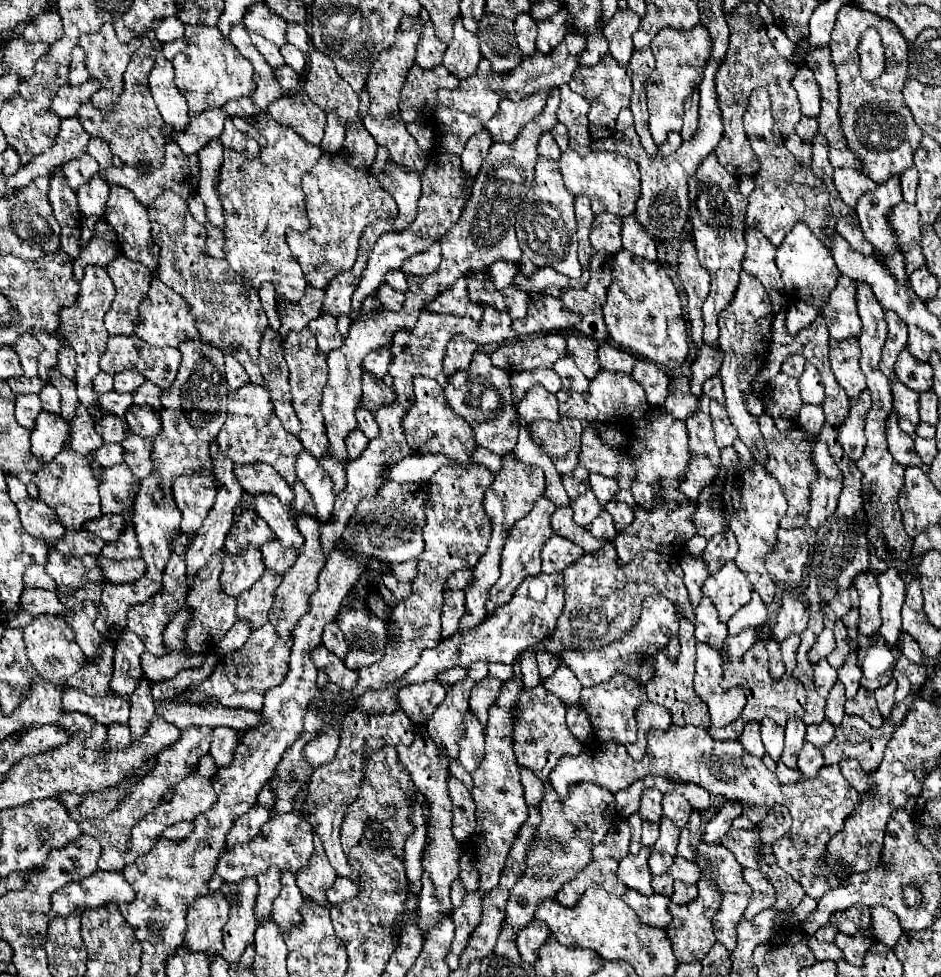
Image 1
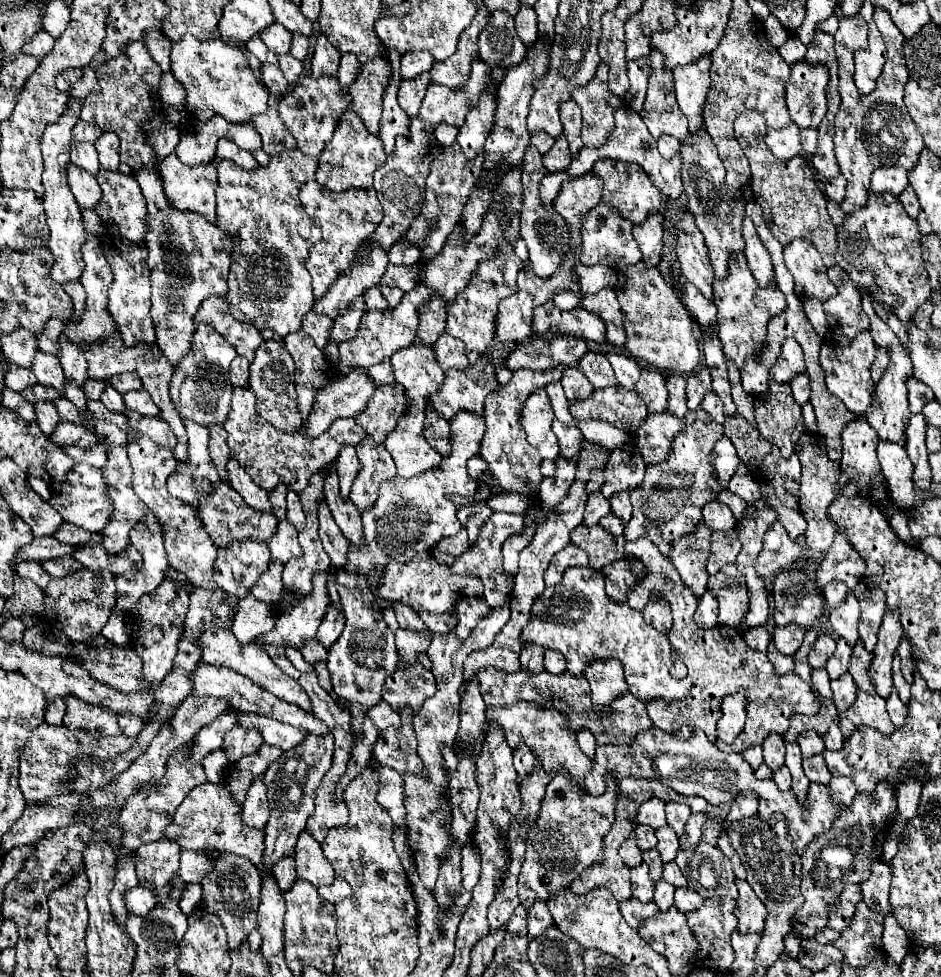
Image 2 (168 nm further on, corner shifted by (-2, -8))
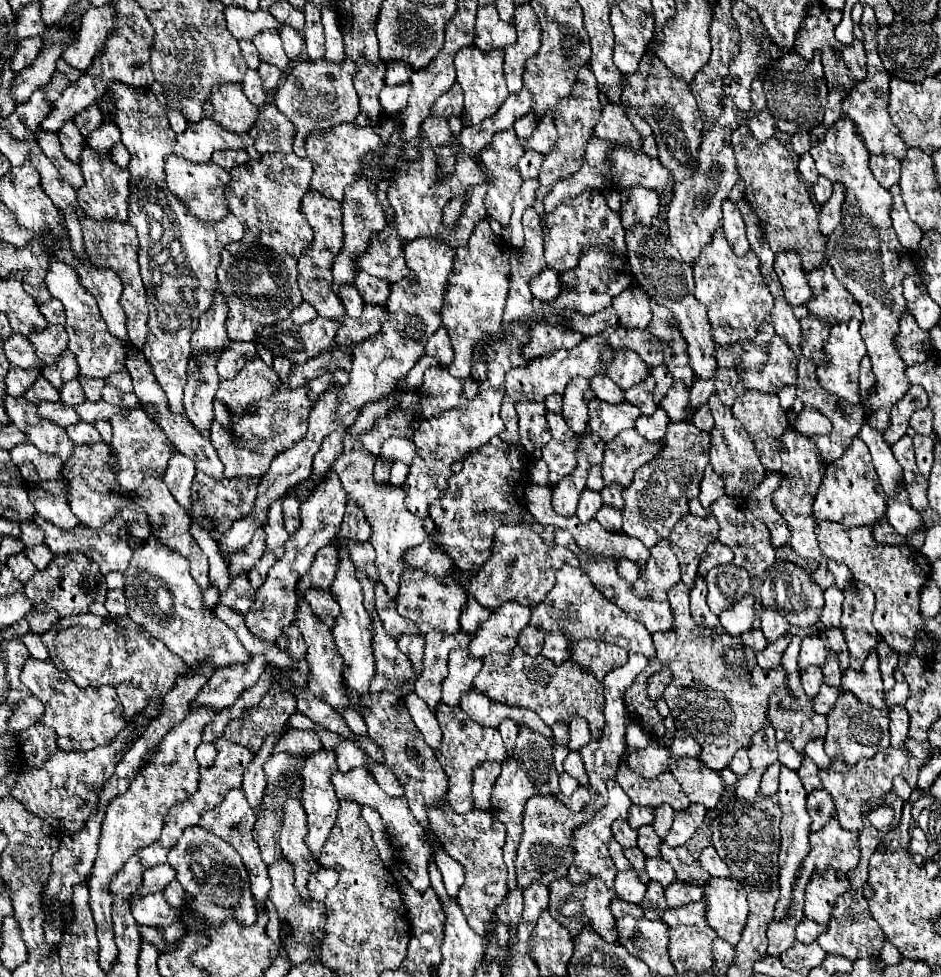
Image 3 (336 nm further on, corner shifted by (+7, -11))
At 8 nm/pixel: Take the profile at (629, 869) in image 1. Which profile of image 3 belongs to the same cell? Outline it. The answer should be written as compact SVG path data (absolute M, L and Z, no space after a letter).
M630 868L626 872L618 872L616 874L614 890L616 890L618 898L622 898L626 902L632 902L632 904L640 904L642 898L644 898L644 892L646 892L646 884L640 882L638 872L634 872Z

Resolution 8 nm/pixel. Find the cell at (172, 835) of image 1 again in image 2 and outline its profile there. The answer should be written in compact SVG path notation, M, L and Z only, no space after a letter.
M167 837L159 841L151 841L137 849L137 865L139 865L139 885L157 887L167 885L179 869L179 853L181 847L177 841Z

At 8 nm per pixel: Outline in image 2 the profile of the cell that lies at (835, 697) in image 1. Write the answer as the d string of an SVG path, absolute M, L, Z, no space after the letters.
M839 715L829 725L829 731L823 735L823 741L825 741L827 749L841 749L841 745L843 745L843 733L839 729Z

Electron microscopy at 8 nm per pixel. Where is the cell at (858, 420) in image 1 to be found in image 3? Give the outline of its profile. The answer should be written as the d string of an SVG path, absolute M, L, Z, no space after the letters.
M856 436L852 446L844 452L844 456L840 460L832 462L830 468L826 468L818 494L814 498L814 518L818 522L824 522L824 520L838 522L844 528L874 526L886 514L884 496L886 494L880 488L876 470L870 460L868 446Z

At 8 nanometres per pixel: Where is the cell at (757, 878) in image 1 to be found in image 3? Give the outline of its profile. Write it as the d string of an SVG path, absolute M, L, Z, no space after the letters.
M736 876L712 878L704 886L706 922L730 946L738 944L738 936L746 926L748 902L746 892Z

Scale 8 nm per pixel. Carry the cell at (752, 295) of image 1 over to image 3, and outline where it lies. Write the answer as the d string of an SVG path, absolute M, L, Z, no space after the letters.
M722 228L712 236L712 242L706 244L700 256L694 260L694 282L696 298L708 308L708 320L712 324L712 336L718 346L728 348L738 340L752 340L758 332L758 326L770 316L774 306L770 290L766 288L760 276L760 260L750 250L744 256L736 256L728 244Z

